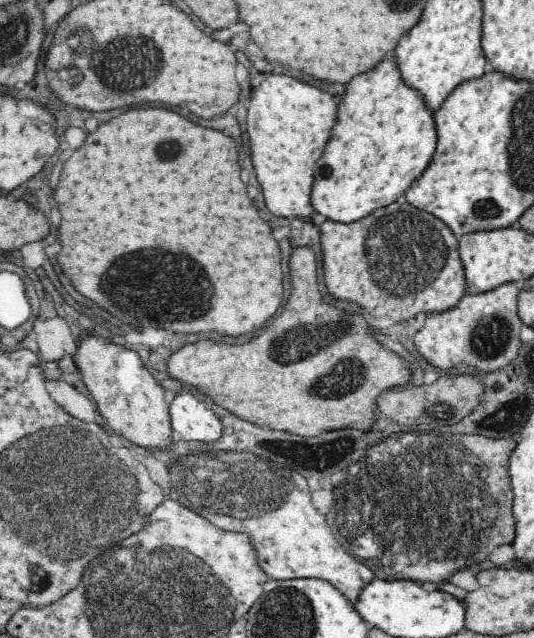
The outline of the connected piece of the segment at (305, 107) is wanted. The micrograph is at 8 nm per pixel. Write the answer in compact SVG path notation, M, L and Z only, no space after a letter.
M269 75L253 91L247 109L247 133L251 137L253 165L263 185L265 203L281 217L303 218L316 209L311 201L315 163L319 161L337 119L333 95L289 75Z

